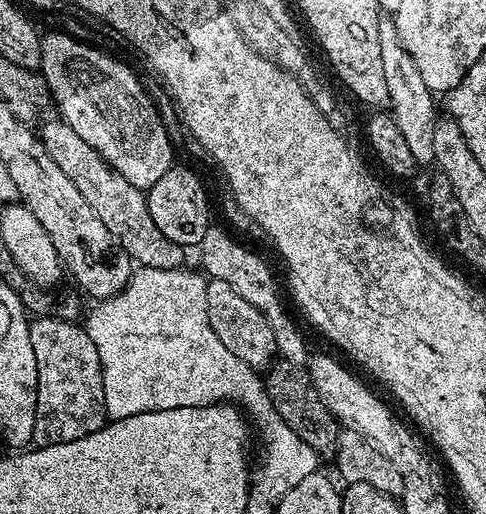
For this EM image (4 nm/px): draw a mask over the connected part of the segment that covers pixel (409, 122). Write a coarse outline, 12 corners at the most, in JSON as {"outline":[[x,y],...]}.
{"outline":[[379,20],[388,109],[417,163],[432,163],[434,91]]}

